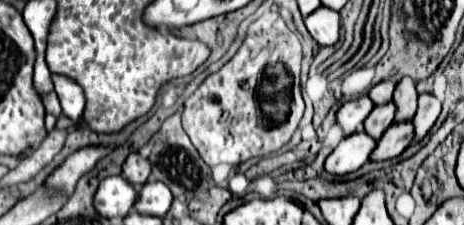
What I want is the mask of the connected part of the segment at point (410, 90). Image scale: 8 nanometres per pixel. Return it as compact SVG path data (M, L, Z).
M404 77L396 89L394 89L394 97L392 103L396 105L396 121L410 121L416 113L416 101L418 101L418 93L416 93L416 85L412 83L410 77Z

